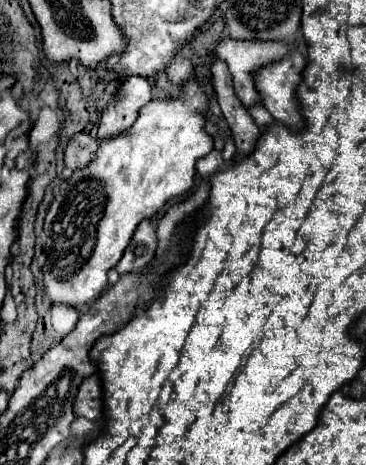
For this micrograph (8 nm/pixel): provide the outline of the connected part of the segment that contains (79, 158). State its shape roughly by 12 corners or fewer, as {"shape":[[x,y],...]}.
{"shape":[[76,133],[66,149],[68,169],[84,167],[96,153],[98,141]]}

